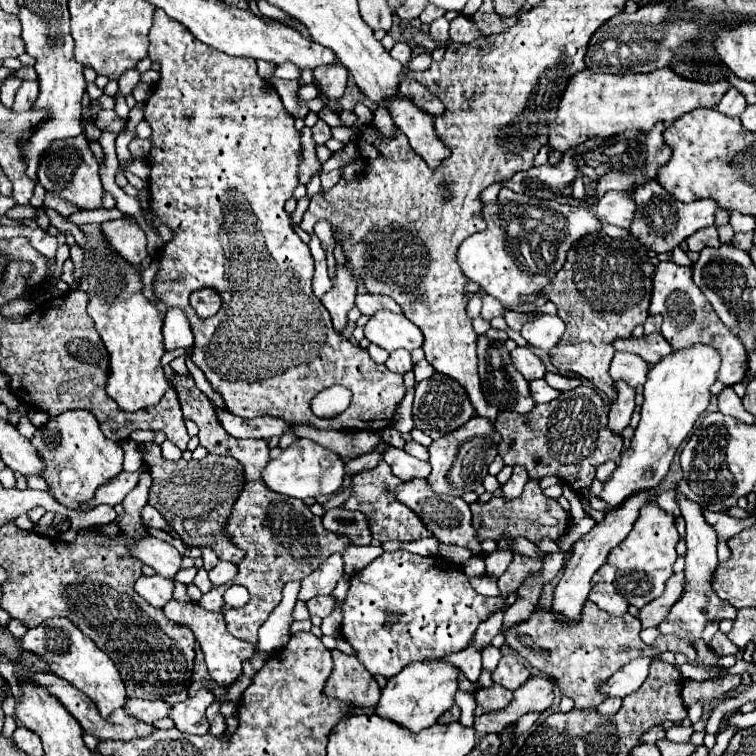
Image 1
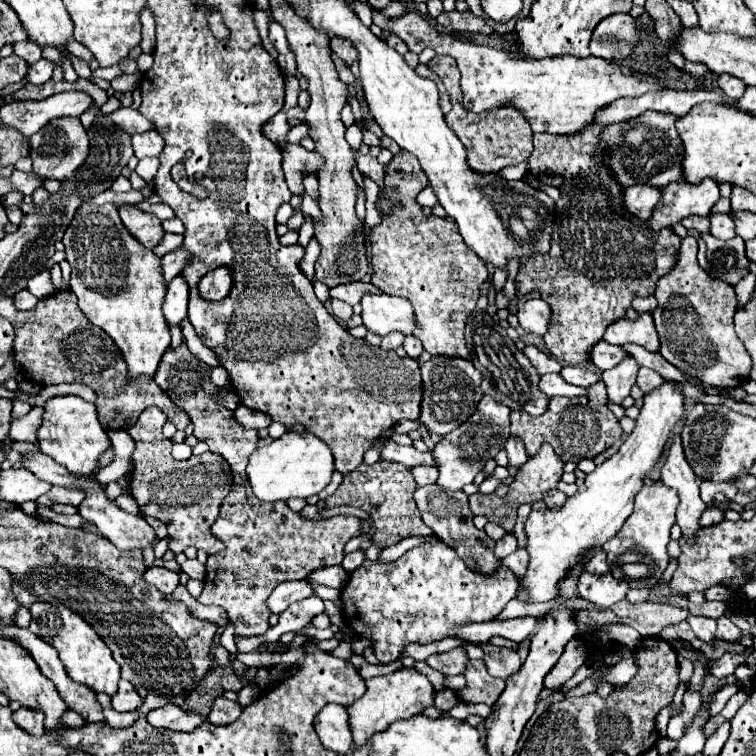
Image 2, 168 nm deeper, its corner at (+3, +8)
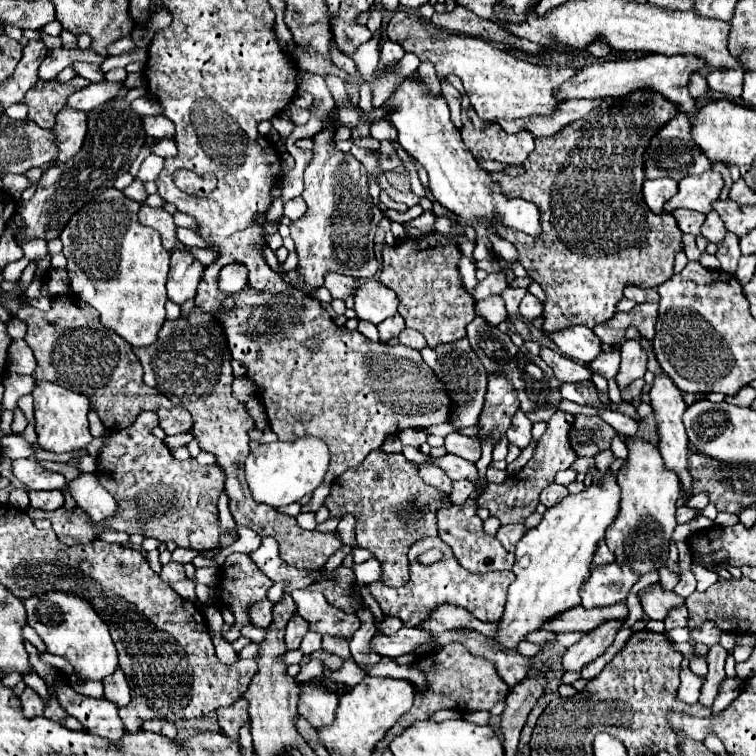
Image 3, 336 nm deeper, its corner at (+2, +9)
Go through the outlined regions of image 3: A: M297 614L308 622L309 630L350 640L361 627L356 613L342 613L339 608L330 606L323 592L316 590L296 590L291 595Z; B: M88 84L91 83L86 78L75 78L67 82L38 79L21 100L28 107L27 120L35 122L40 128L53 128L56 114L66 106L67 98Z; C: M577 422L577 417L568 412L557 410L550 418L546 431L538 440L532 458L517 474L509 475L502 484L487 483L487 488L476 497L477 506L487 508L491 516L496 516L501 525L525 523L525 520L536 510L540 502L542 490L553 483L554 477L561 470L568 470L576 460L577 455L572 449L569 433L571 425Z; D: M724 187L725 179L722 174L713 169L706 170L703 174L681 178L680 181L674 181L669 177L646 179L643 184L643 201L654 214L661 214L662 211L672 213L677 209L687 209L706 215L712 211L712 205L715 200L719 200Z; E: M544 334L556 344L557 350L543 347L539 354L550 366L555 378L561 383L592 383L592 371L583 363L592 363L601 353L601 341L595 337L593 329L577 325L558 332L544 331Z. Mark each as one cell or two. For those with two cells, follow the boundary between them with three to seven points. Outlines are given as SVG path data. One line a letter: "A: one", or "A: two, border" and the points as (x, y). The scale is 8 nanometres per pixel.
A: one
B: one
C: one
D: two, border (679, 181), (676, 193), (663, 206), (664, 210)
E: two, border (556, 350), (569, 357), (582, 363)

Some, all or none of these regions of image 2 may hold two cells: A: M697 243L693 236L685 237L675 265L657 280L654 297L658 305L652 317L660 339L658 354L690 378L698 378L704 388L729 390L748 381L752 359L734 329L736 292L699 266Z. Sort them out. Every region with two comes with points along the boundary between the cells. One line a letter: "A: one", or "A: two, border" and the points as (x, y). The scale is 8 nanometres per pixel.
A: one

